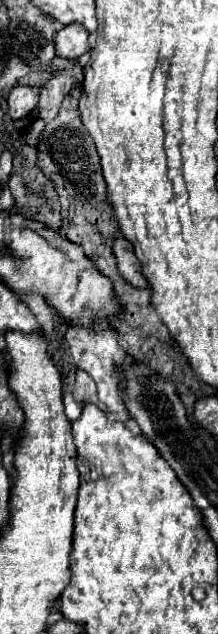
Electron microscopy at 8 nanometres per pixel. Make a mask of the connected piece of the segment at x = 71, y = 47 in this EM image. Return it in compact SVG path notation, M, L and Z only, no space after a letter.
M71 23L55 33L55 53L63 59L79 59L83 53L89 51L89 33L79 23Z

